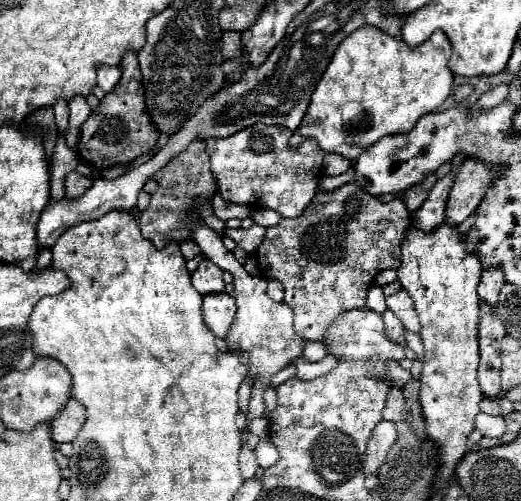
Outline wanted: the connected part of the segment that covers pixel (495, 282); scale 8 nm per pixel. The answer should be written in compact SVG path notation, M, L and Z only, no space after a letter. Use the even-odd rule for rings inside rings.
M485 270L483 276L481 276L481 282L479 282L479 286L477 286L479 300L481 300L483 304L495 308L503 284L505 284L505 282L503 282L503 270Z

